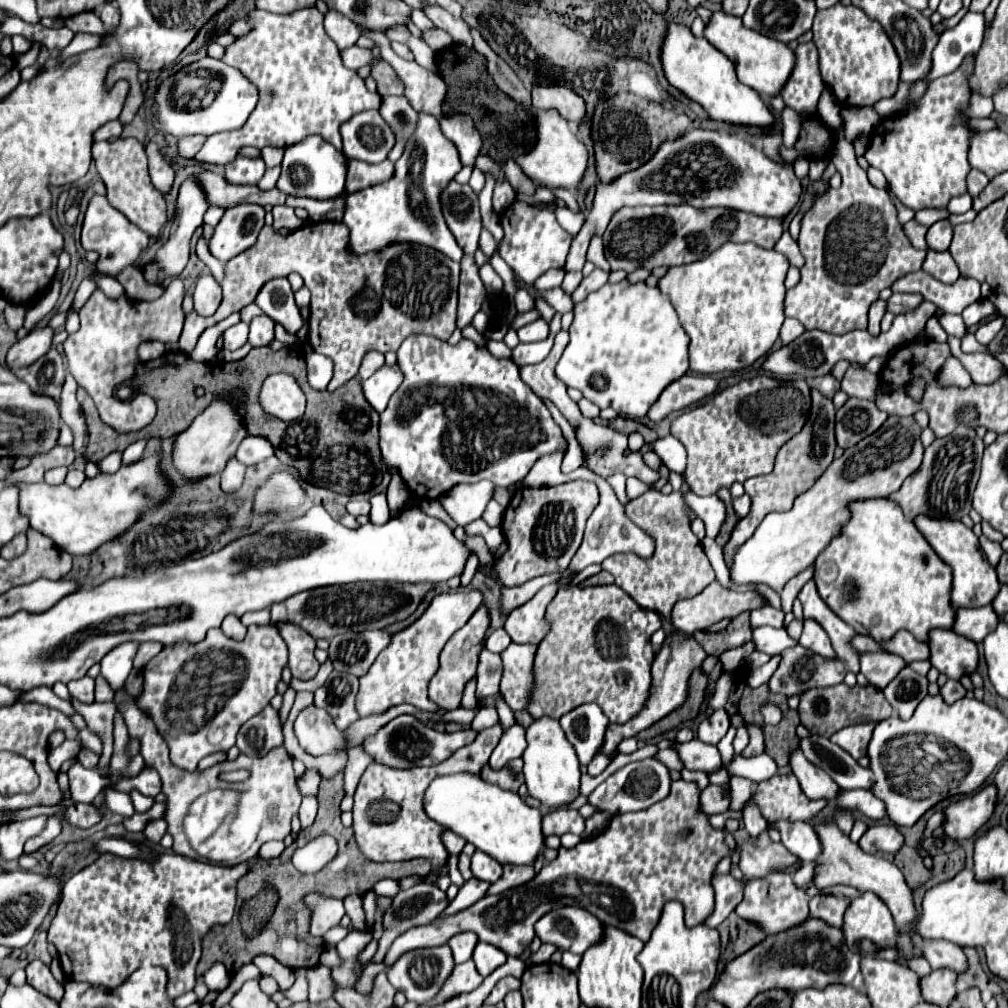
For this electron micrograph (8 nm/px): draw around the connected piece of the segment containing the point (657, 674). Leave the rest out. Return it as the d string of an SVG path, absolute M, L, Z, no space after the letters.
M679 632L667 634L667 638L665 638L661 650L657 652L655 662L653 662L653 688L651 688L651 698L649 698L649 702L647 702L647 708L641 710L631 722L627 722L627 724L623 724L623 726L609 724L609 728L607 728L607 738L605 738L605 742L603 742L601 754L613 752L623 738L635 736L637 732L641 732L641 730L649 728L651 724L655 724L657 720L665 718L669 712L677 710L677 708L687 700L691 674L693 674L695 670L701 670L705 658L707 658L705 650L699 646L699 642L697 642L693 636L685 636L685 634L679 634Z

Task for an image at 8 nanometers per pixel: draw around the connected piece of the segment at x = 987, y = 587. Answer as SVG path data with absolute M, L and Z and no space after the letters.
M919 514L915 520L915 526L925 536L925 540L931 544L931 548L937 552L937 556L951 566L953 570L953 584L951 584L951 606L953 608L975 608L975 606L987 606L991 604L991 598L999 592L999 580L995 574L995 568L987 562L979 548L979 538L967 528L961 520L941 520L941 518L927 518L925 514Z

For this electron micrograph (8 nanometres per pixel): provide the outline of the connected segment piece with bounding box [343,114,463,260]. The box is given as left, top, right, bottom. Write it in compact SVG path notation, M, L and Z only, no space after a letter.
M419 114L417 128L405 144L403 156L395 162L393 178L347 196L343 222L351 230L351 250L355 254L365 254L367 250L381 250L387 242L419 242L441 250L451 260L461 260L463 250L447 228L439 206L443 186L453 180L461 166L455 144L439 134L437 118L431 114Z

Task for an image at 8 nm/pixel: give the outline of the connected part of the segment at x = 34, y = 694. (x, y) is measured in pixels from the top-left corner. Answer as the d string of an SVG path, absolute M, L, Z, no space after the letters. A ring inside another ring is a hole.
M33 688L33 690L29 690L29 692L25 692L25 694L21 696L21 702L37 702L37 704L43 704L43 706L55 708L55 710L67 714L67 716L75 712L73 706L71 706L69 702L57 698L57 696L53 694L51 688Z

